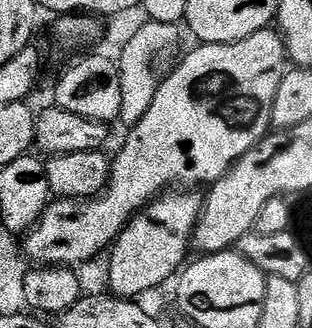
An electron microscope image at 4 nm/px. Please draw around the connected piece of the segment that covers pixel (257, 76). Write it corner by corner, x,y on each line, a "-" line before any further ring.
269,27
258,31
254,35
250,35
246,39
242,39
238,43
226,43
225,45
206,45
200,43
195,47
197,49
190,50
185,57
183,54
175,62
171,72
161,80
158,91
154,95
154,103
150,103
150,108
147,109
146,115
142,115
139,123
127,130
128,138
125,139
124,146
117,151
116,158
114,156
111,158
108,184
104,192
91,199
53,200
48,208
45,209
44,214
40,216
40,220
37,221
36,226
28,230
22,241
22,253
29,262
35,263
40,267
81,267
80,265
86,264
87,261
94,260
100,252
103,254
111,246
112,242
115,241
116,236
126,228
128,222
144,206
152,204
165,191
171,190
173,187
200,187
196,185
211,187
215,181
222,179
222,175
226,175
230,171
230,167
235,161
242,159
242,155
246,155
246,151
250,151
257,143
268,136
272,124
272,108
276,102
278,87
282,87
284,74
290,68
288,52
284,46
284,39
280,36
279,32
275,28

